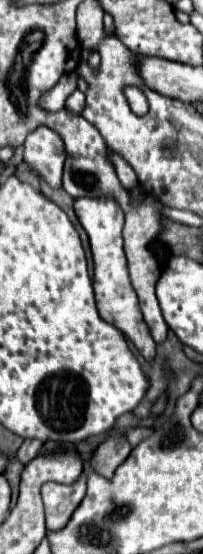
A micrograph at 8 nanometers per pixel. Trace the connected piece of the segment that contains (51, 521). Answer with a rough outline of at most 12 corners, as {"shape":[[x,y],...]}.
{"shape":[[44,485],[46,529],[60,531],[86,495],[74,485]]}

